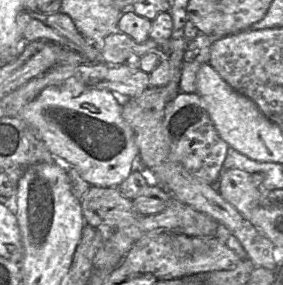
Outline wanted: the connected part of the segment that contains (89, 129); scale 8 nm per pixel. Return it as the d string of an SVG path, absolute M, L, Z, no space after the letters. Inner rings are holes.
M70 78L62 86L49 86L43 89L34 100L23 107L19 114L19 118L24 120L38 132L41 139L46 144L47 148L58 161L60 161L65 166L73 166L74 168L76 168L80 176L91 186L116 188L129 176L132 170L138 170L135 167L136 162L138 161L138 148L135 143L133 131L122 117L122 104L120 103L120 98L118 97L118 95L111 91L87 88L76 79Z

